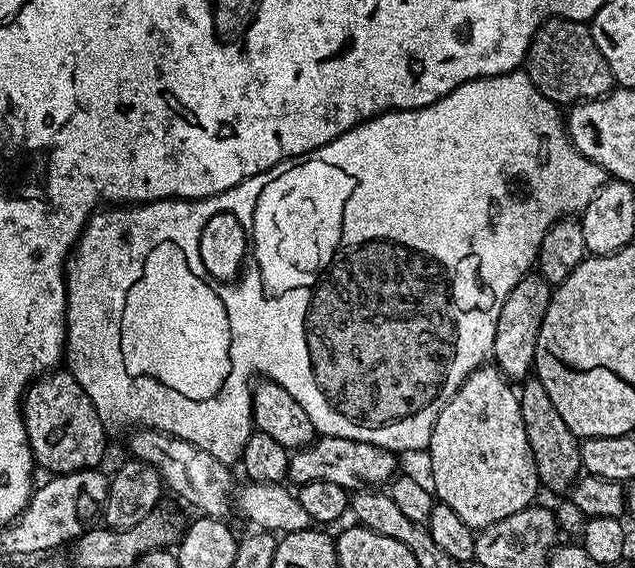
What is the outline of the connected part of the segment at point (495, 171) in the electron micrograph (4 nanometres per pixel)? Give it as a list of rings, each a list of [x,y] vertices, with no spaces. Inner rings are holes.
[[[524,70],[509,71],[506,75],[491,75],[488,79],[472,79],[470,83],[464,83],[455,88],[451,93],[447,93],[439,101],[435,101],[426,107],[416,107],[414,111],[399,111],[390,109],[380,115],[373,116],[372,119],[366,119],[364,123],[358,123],[357,126],[345,131],[339,137],[335,137],[327,145],[319,149],[309,151],[305,155],[296,155],[294,159],[285,159],[281,163],[275,164],[271,169],[260,171],[255,177],[244,179],[239,185],[227,189],[218,195],[212,195],[210,199],[159,199],[152,203],[142,203],[140,205],[129,205],[124,209],[101,209],[90,215],[88,223],[85,224],[85,230],[81,233],[81,238],[77,240],[72,252],[71,258],[67,263],[67,274],[65,277],[65,294],[67,296],[67,364],[68,370],[83,385],[87,397],[95,405],[99,417],[104,419],[106,424],[113,423],[134,423],[134,428],[153,428],[157,431],[163,431],[175,438],[186,439],[191,445],[198,446],[199,449],[219,461],[233,465],[238,462],[247,445],[249,436],[254,434],[253,425],[253,392],[249,378],[253,374],[261,375],[266,380],[280,385],[303,405],[307,417],[311,417],[314,432],[321,435],[334,435],[335,437],[347,437],[355,441],[367,441],[371,445],[379,445],[383,449],[394,453],[401,451],[421,451],[424,452],[431,441],[431,433],[435,429],[435,421],[439,413],[451,401],[451,397],[463,385],[463,381],[470,373],[477,370],[490,358],[493,342],[495,341],[495,329],[499,321],[499,313],[503,309],[503,301],[515,289],[515,285],[525,275],[530,274],[531,268],[537,262],[537,250],[541,248],[543,237],[551,224],[556,223],[574,213],[584,211],[586,205],[595,197],[595,193],[607,181],[607,172],[595,161],[583,157],[573,146],[572,138],[567,130],[566,120],[560,115],[558,104],[546,99]],[[219,213],[231,213],[236,215],[237,219],[245,227],[245,235],[249,239],[249,255],[246,258],[245,266],[236,280],[235,285],[229,281],[210,281],[199,270],[198,264],[201,262],[199,257],[199,237],[203,225],[211,221]]]

